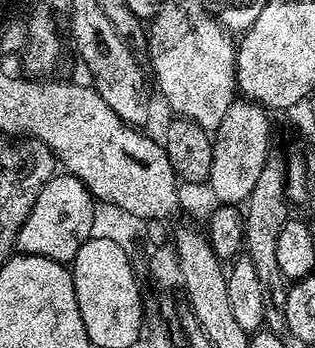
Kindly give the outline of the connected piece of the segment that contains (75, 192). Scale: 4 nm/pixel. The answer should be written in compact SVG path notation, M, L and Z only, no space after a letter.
M66 173L55 176L37 193L37 201L25 221L21 225L21 233L17 244L18 250L25 255L49 257L53 261L67 265L75 258L77 249L92 238L94 211L97 201L89 193L89 189L77 177Z

